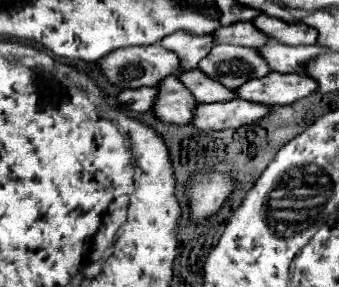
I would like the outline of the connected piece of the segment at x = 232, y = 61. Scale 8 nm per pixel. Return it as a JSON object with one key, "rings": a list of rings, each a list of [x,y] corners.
{"rings":[[[216,44],[198,68],[210,78],[226,84],[226,88],[240,88],[240,84],[250,78],[262,78],[270,72],[268,62],[258,50],[232,44]]]}

